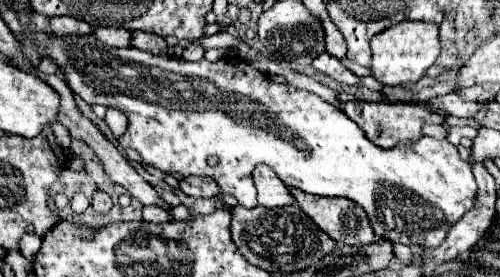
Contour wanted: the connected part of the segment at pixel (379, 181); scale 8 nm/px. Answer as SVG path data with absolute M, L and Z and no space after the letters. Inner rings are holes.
M40 34L38 42L40 42L42 56L56 60L56 64L62 68L64 80L68 82L68 86L72 88L74 94L78 94L88 104L102 104L102 106L108 106L108 108L118 108L118 110L122 110L128 116L126 136L122 136L118 140L122 148L138 150L138 154L140 154L144 164L154 166L154 168L158 168L162 172L178 172L184 178L188 178L188 176L214 178L218 182L220 190L224 194L232 194L238 200L238 204L242 204L244 208L250 209L258 205L257 190L252 181L254 166L256 164L268 164L286 186L294 186L294 188L298 188L302 192L308 192L308 194L314 194L314 196L342 196L342 198L354 200L356 204L360 204L366 210L366 214L370 218L370 224L372 224L374 232L380 238L386 238L386 240L392 240L392 242L400 242L400 244L406 244L406 246L412 246L412 248L436 248L436 246L440 246L444 242L444 238L448 234L448 228L452 224L456 224L476 202L476 180L472 176L470 164L460 158L456 146L452 146L448 140L436 140L436 138L430 138L430 136L422 136L416 144L396 144L396 148L384 150L380 146L374 146L364 136L364 132L342 110L334 108L332 104L328 104L326 100L322 100L320 96L312 94L312 92L298 90L298 88L294 88L290 84L276 84L276 82L272 82L270 76L258 72L256 68L246 64L246 60L242 60L238 56L220 58L216 62L208 62L208 60L186 62L182 58L154 56L154 54L148 54L148 52L142 52L142 50L136 50L136 48L108 48L108 46L100 44L94 34L88 34L88 36L46 36L46 34ZM210 158L218 158L218 162L210 164Z

